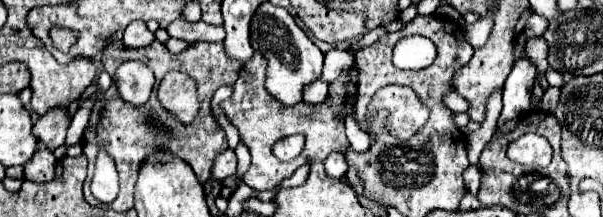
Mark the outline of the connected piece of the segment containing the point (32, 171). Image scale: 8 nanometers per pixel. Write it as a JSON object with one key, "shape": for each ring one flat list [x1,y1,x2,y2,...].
{"shape":[[39,146,35,156,23,166,25,168,25,180,31,182,51,182,55,176,55,164,57,158,47,146]]}

